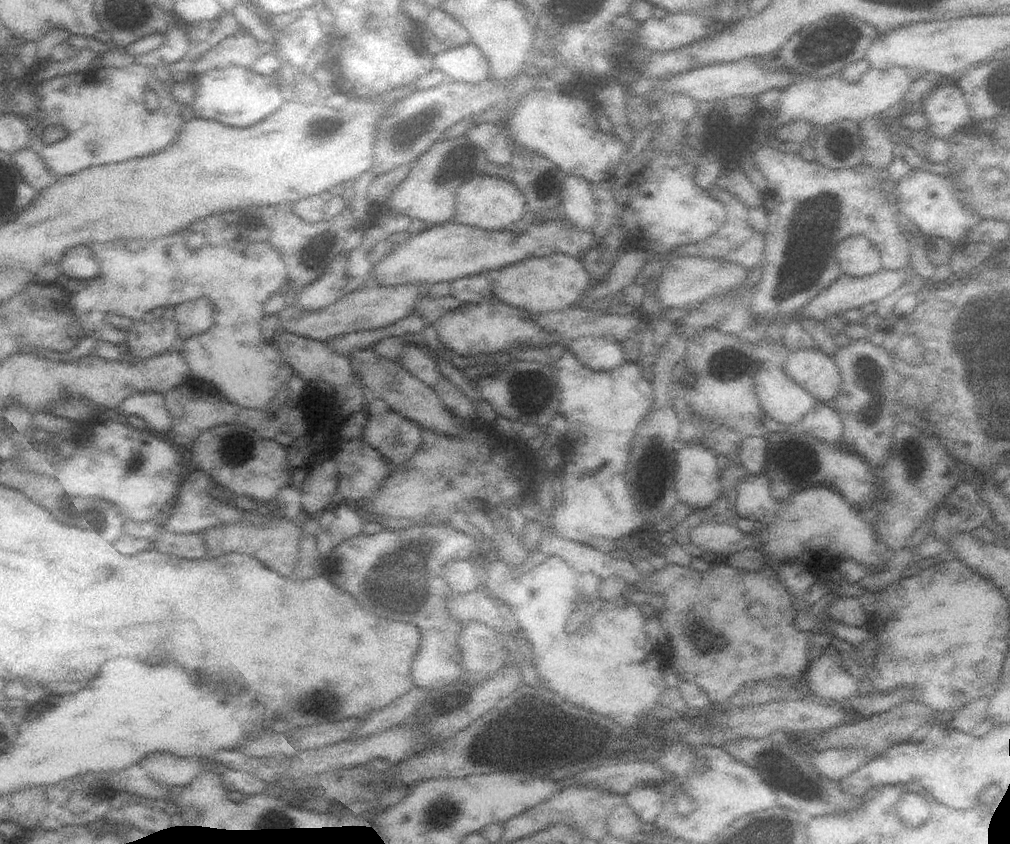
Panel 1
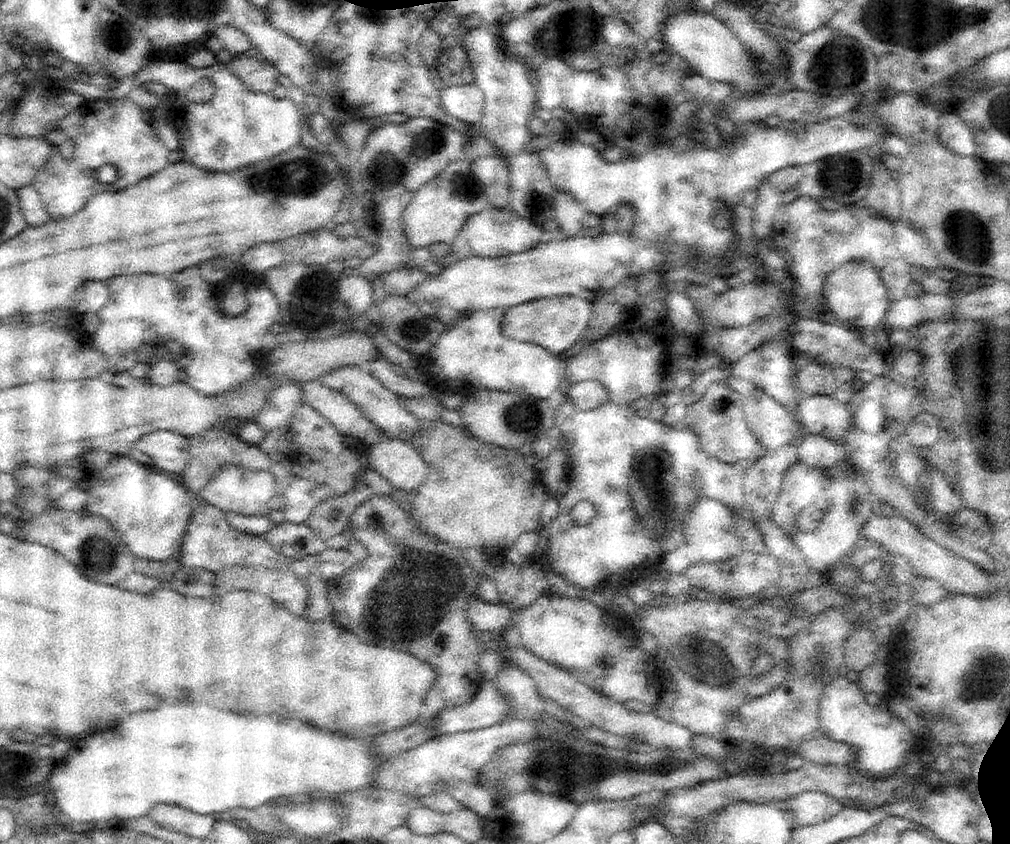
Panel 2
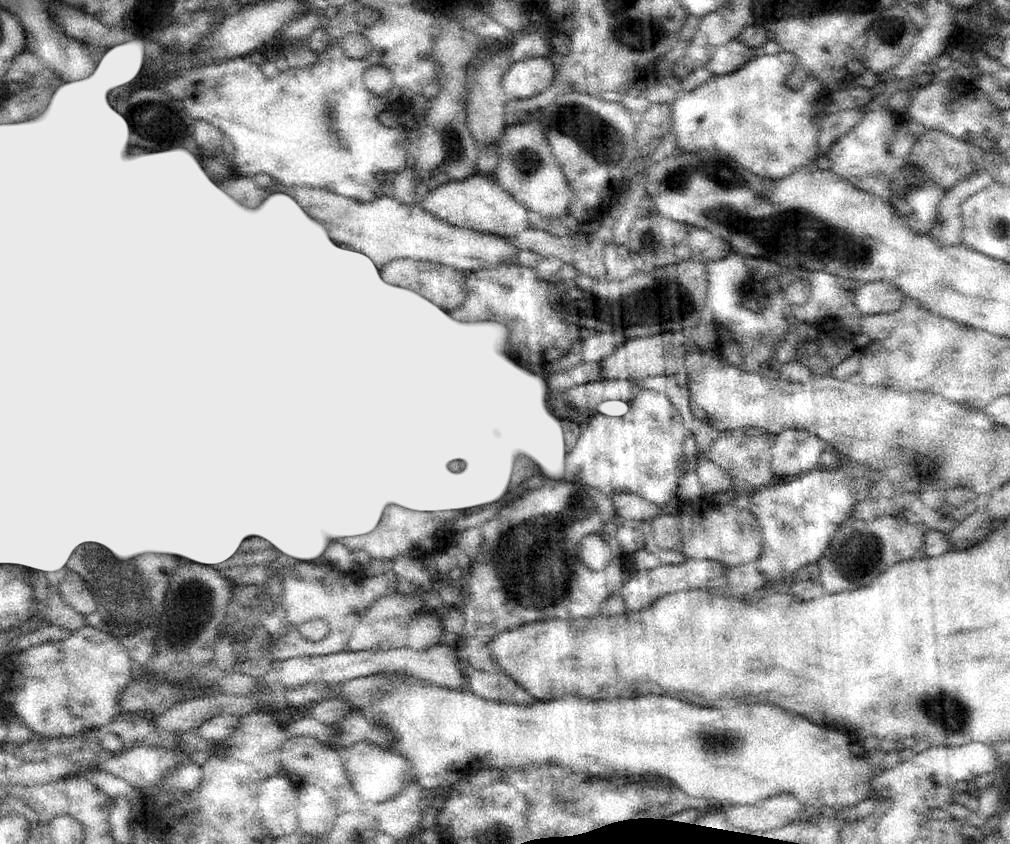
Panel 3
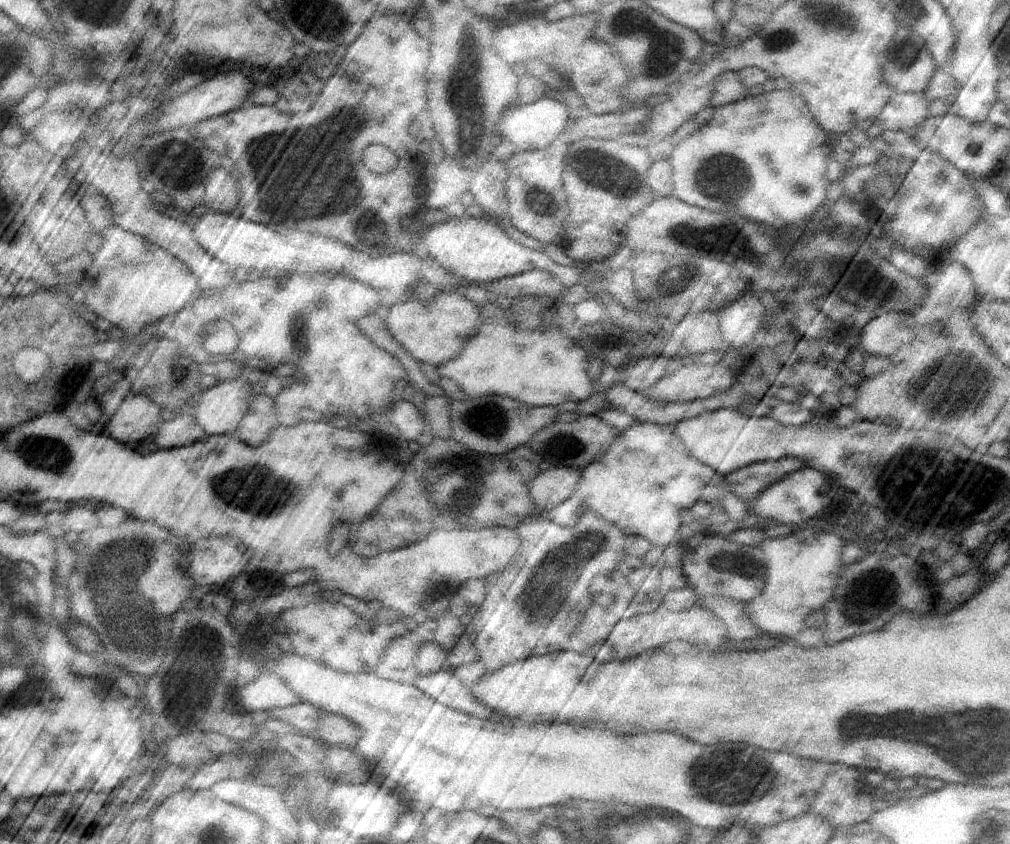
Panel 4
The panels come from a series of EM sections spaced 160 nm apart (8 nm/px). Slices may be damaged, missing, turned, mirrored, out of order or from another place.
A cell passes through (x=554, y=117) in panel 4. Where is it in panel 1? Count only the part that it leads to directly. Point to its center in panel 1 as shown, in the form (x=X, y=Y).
(x=466, y=64)

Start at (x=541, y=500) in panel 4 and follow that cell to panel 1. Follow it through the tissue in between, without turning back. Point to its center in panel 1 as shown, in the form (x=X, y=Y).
(x=394, y=438)

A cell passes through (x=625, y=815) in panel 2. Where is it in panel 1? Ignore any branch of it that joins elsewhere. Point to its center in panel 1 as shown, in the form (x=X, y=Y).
(x=586, y=809)

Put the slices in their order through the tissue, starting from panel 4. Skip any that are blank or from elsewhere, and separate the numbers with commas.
4, 3, 2, 1

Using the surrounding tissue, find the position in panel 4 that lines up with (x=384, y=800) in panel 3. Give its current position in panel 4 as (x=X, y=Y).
(x=399, y=841)

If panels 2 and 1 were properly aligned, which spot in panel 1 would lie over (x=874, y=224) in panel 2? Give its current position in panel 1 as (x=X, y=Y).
(x=868, y=190)

